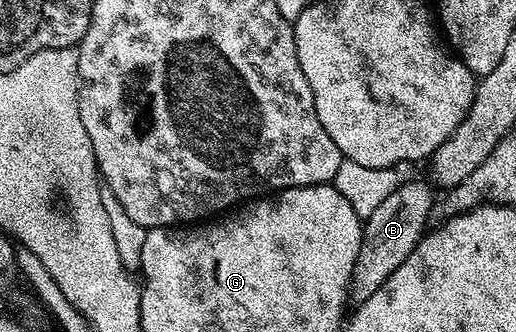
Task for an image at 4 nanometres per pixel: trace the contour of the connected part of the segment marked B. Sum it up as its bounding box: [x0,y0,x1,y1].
[349,180,435,306]

